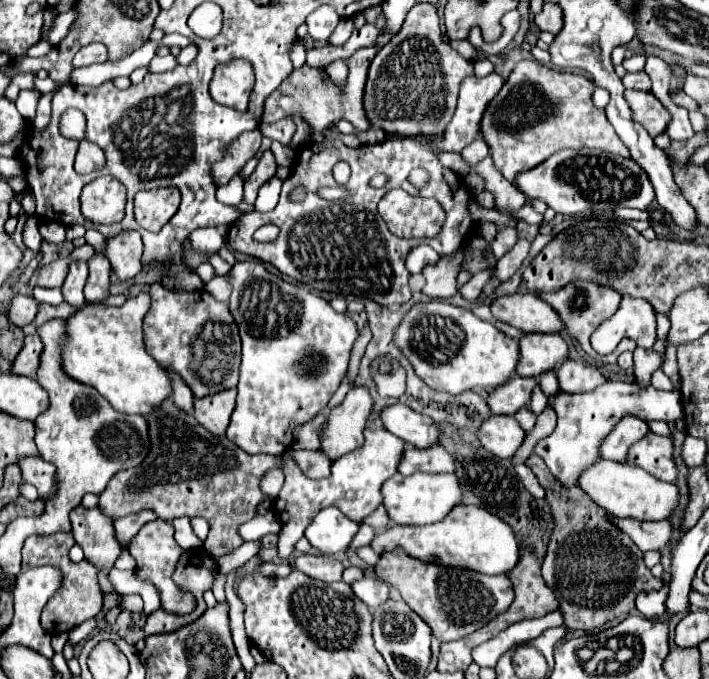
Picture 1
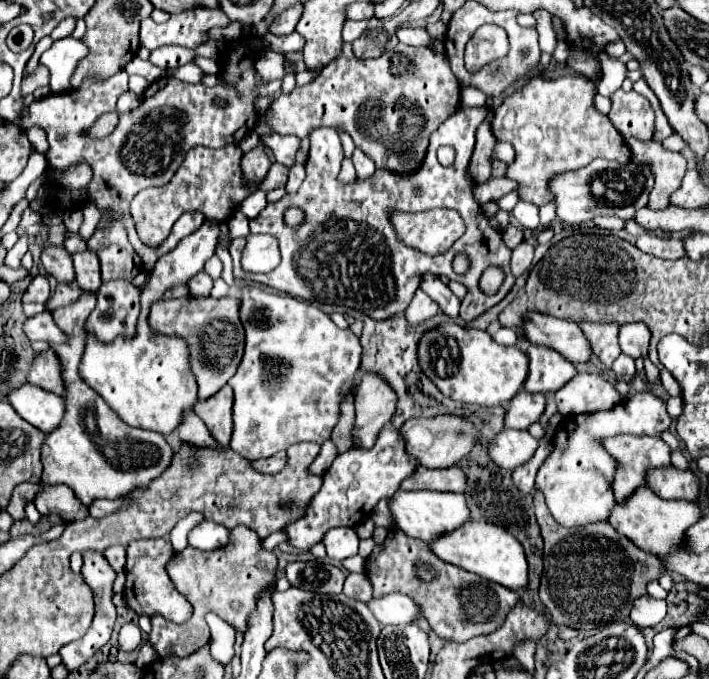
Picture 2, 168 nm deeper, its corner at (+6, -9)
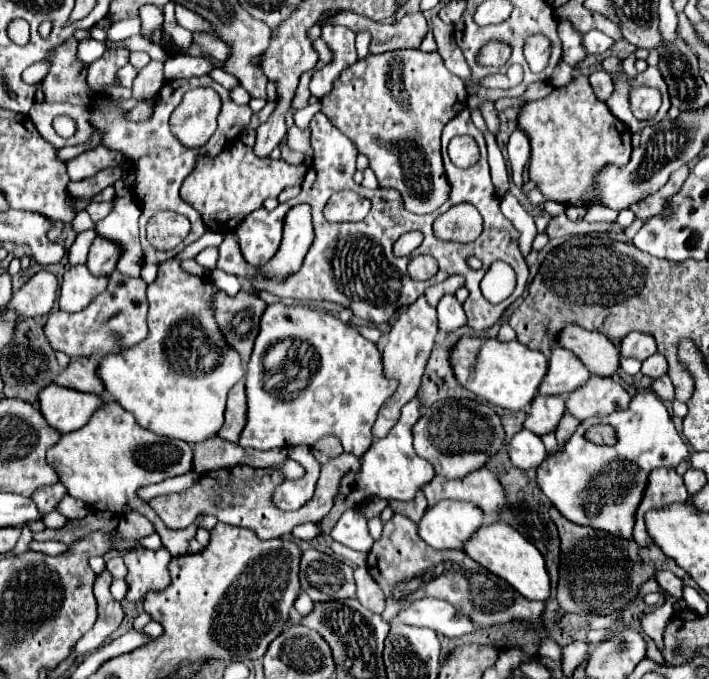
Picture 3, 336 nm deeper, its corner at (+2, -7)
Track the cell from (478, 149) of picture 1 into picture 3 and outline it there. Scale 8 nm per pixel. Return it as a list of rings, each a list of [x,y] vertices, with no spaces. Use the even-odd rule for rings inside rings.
[[[513,131],[509,139],[509,161],[515,184],[522,186],[524,184],[522,173],[525,163],[529,161],[529,139],[525,137],[523,131]]]

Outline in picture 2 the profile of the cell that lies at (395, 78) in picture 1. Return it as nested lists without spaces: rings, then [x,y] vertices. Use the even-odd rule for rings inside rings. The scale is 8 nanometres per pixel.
[[[344,42],[341,57],[333,59],[321,73],[307,85],[295,87],[291,93],[277,97],[265,111],[263,119],[277,135],[307,137],[317,127],[339,127],[351,135],[355,145],[369,155],[379,169],[391,169],[407,173],[415,169],[429,145],[429,135],[459,107],[461,85],[453,75],[449,61],[443,53],[435,53],[427,47],[409,47],[399,43],[393,51],[377,59],[357,59],[352,44]]]

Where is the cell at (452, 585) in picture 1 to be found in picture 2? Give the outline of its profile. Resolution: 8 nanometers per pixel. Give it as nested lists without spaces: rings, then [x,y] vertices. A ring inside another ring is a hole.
[[[391,529],[387,539],[373,549],[365,563],[365,573],[373,585],[373,597],[381,597],[393,591],[409,595],[417,605],[421,605],[423,619],[429,623],[431,631],[435,631],[439,639],[455,643],[491,633],[505,621],[507,613],[519,601],[519,595],[515,591],[463,571],[455,565],[443,563],[433,553],[429,553],[425,541],[411,539],[399,529]],[[463,585],[467,585],[465,603],[461,601]]]

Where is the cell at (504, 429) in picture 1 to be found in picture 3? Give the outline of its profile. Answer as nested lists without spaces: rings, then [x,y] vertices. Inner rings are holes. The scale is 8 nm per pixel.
[[[521,429],[519,433],[515,433],[511,441],[509,457],[513,465],[519,469],[537,469],[545,461],[547,453],[539,435],[533,435],[531,431]]]

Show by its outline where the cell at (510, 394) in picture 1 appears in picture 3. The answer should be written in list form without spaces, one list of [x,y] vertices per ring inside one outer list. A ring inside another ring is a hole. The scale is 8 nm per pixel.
[[[537,395],[531,403],[531,411],[529,411],[523,427],[537,435],[553,433],[561,421],[563,413],[565,413],[565,401],[561,397]]]

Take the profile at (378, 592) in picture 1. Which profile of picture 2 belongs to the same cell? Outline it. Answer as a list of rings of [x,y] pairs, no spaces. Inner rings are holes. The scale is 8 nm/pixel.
[[[389,593],[379,599],[373,597],[373,601],[367,601],[367,607],[383,625],[413,623],[421,615],[419,607],[407,595],[401,593]]]

